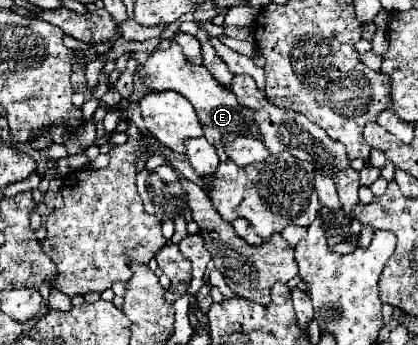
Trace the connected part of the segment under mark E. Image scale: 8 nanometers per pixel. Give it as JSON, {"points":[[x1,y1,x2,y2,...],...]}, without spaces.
{"points":[[174,37,170,39,168,49,158,49,158,51,150,53,148,59,142,65,138,65,136,75,142,81,142,85,152,89,152,91,170,89,170,91,176,91,176,93,184,95,192,103,192,107,194,107,194,111,196,111,196,115,198,115,198,119,202,123,204,137,212,145,216,141,234,141,240,135,256,135,256,137,260,137,260,131,258,131,258,127,254,123,252,111,244,109,236,101,236,95,232,91,224,91,224,87,220,87,220,83,216,83,212,79,212,75,208,75,208,69,204,65,190,63,182,55,180,45,176,43]]}

